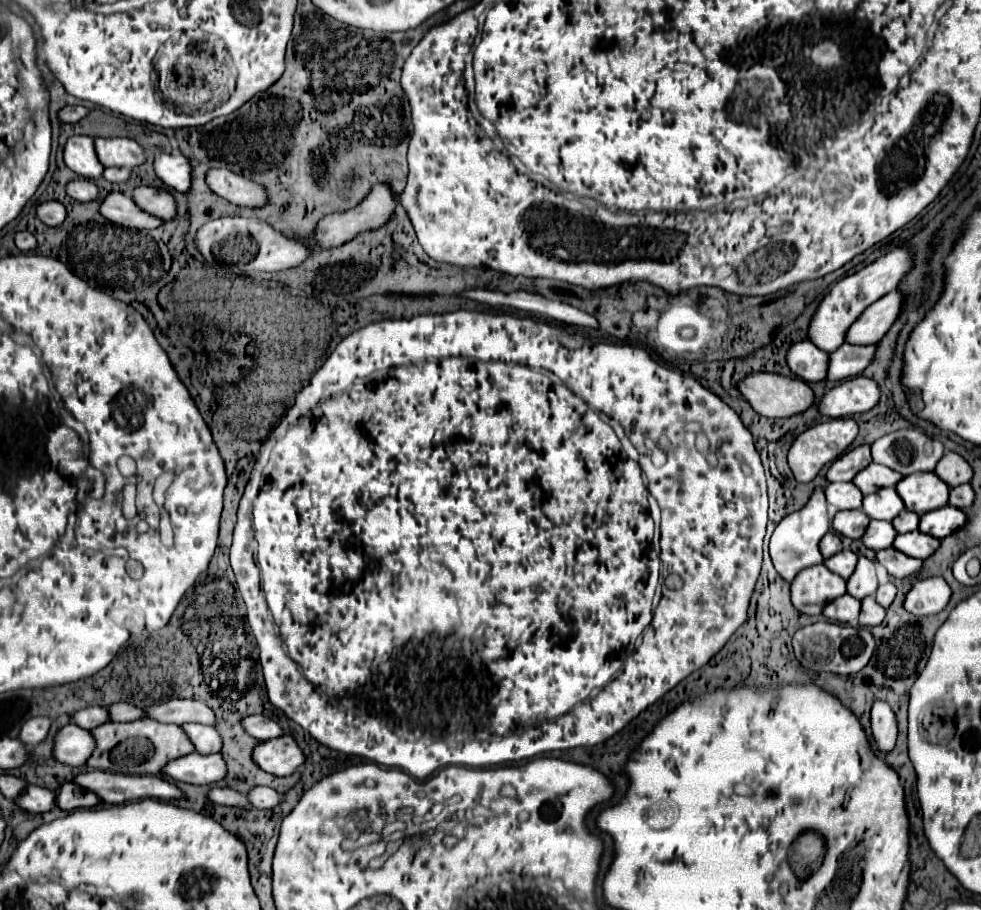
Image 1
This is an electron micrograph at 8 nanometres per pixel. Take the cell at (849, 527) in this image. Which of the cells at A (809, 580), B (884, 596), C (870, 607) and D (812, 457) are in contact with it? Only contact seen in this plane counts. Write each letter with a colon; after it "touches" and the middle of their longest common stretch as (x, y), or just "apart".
A: apart
B: apart
C: apart
D: apart

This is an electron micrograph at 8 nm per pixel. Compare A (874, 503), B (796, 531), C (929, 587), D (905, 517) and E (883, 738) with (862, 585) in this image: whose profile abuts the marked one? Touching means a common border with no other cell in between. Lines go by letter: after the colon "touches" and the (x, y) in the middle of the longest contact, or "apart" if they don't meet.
A: apart
B: apart
C: apart
D: apart
E: apart

